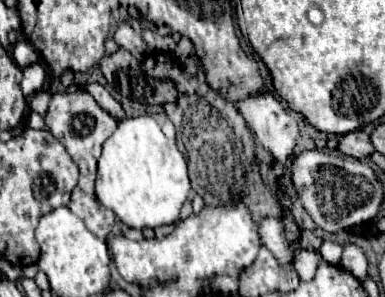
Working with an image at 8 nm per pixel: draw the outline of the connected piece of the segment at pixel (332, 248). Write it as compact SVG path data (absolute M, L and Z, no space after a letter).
M324 242L324 244L320 246L320 254L322 254L322 258L324 258L326 262L338 264L338 262L340 262L340 256L342 256L342 246L336 244L336 242Z

